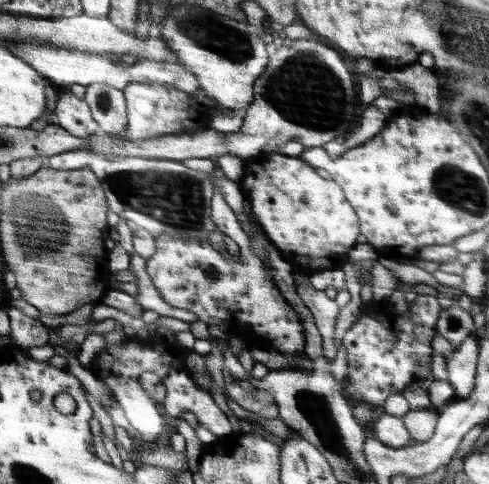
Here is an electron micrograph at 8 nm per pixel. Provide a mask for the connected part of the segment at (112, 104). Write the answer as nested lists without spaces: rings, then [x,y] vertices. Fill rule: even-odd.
[[[93,82],[86,87],[85,102],[90,107],[91,117],[109,136],[123,137],[127,127],[126,100],[123,90]]]

